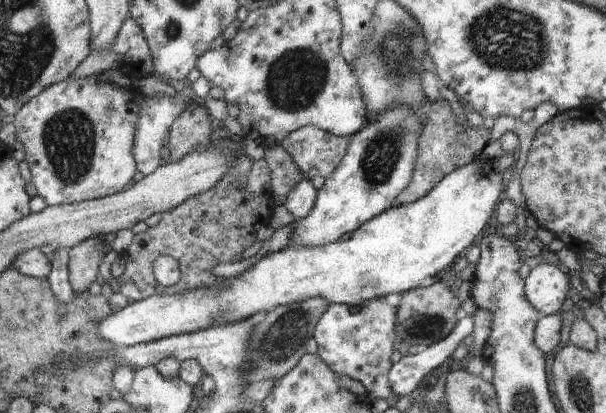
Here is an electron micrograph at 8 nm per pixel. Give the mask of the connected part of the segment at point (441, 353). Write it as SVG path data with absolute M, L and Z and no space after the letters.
M470 314L456 324L453 332L445 340L423 348L418 354L404 353L398 362L392 364L388 372L392 393L403 397L417 394L423 388L429 372L454 355L464 338L473 334L474 326L474 315Z

